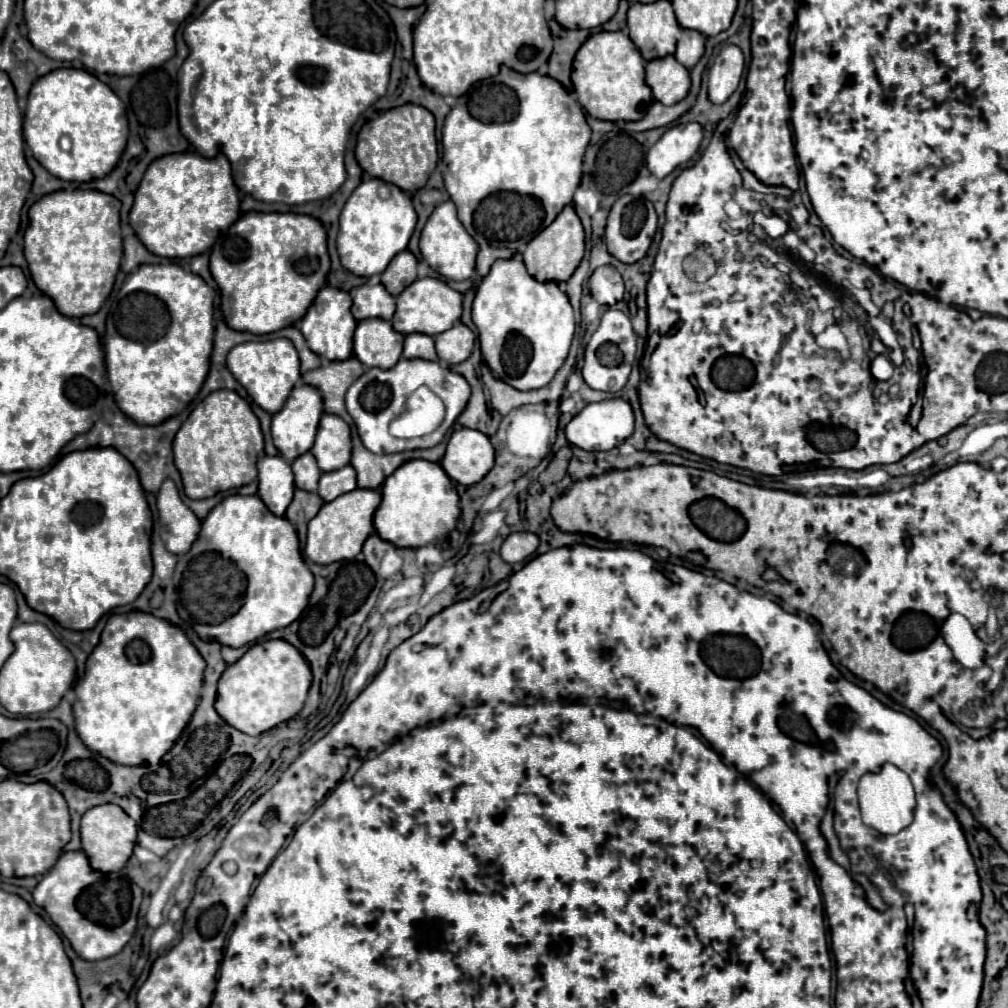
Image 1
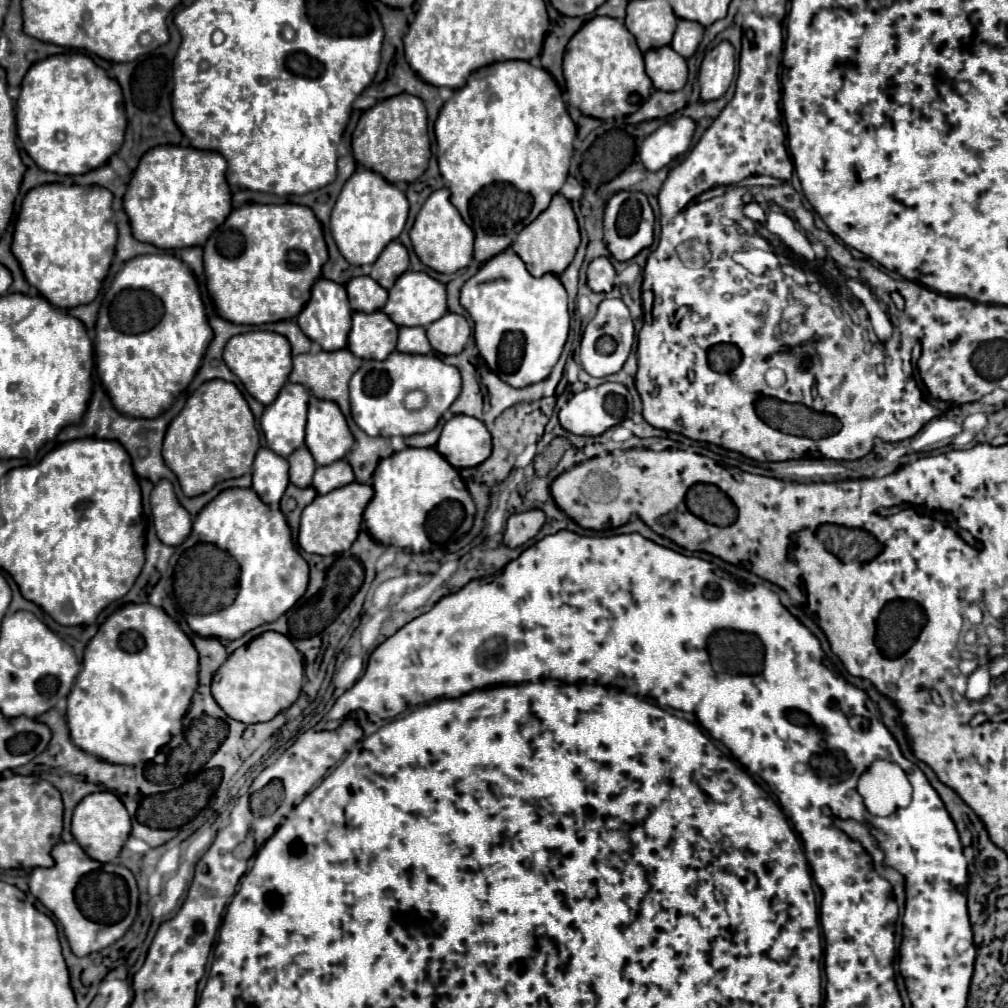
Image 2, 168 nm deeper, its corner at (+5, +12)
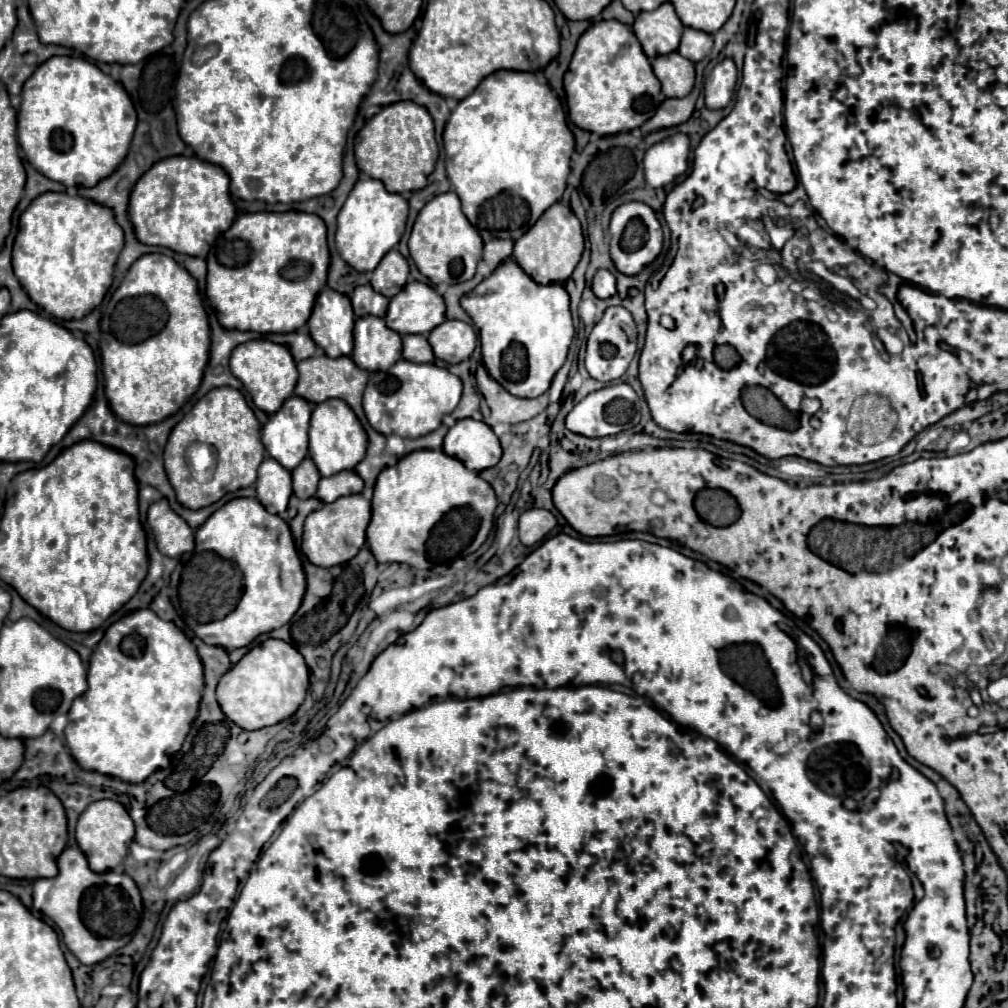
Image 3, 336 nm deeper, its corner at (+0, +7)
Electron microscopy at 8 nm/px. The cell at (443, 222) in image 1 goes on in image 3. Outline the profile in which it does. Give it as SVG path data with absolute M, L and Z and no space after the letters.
M445 192L429 200L419 212L409 238L411 258L415 260L419 272L433 284L459 284L473 278L477 262L481 260L481 248L483 242L479 231L469 224L461 212L461 204L455 192Z

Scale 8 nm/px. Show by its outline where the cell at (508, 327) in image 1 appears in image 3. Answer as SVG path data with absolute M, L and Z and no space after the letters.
M505 260L489 278L485 278L473 292L461 298L463 310L471 316L473 324L479 328L481 352L487 372L513 396L519 398L537 398L545 394L551 386L553 376L563 366L575 328L569 312L569 294L563 284L537 284L515 260Z

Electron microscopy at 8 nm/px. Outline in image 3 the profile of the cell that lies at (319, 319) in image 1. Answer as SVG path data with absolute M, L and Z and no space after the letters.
M327 286L313 306L307 328L315 344L321 346L327 356L339 358L351 356L353 352L353 322L355 314L351 300Z

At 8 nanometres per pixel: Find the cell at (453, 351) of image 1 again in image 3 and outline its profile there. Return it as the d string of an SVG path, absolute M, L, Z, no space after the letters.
M445 320L429 334L429 344L439 360L459 364L471 356L477 344L475 330L461 320Z

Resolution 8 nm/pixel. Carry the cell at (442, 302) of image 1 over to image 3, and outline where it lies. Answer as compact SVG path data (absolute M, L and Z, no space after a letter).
M407 282L405 288L391 298L385 322L399 334L429 334L445 322L445 300L429 284Z

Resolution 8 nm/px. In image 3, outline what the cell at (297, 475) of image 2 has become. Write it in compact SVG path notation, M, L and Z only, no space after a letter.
M307 456L293 472L293 492L299 498L311 498L317 492L317 482L321 480L321 474L313 460Z

